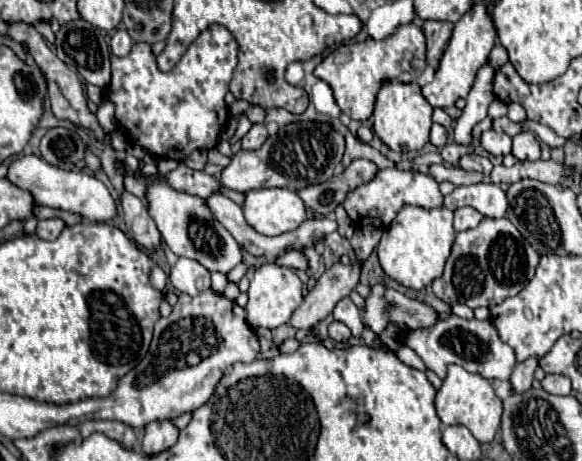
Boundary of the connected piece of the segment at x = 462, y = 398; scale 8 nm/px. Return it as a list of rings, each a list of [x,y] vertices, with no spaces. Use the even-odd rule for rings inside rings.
[[[455,364],[449,366],[447,378],[443,380],[441,390],[437,390],[435,406],[437,406],[439,418],[441,418],[441,422],[445,426],[451,426],[451,424],[467,426],[471,430],[471,434],[481,444],[489,444],[489,442],[495,440],[497,430],[501,426],[503,402],[501,402],[501,398],[497,398],[491,382],[485,380],[485,378],[481,378],[479,374],[471,374],[471,372],[463,370],[461,366],[455,366]]]

